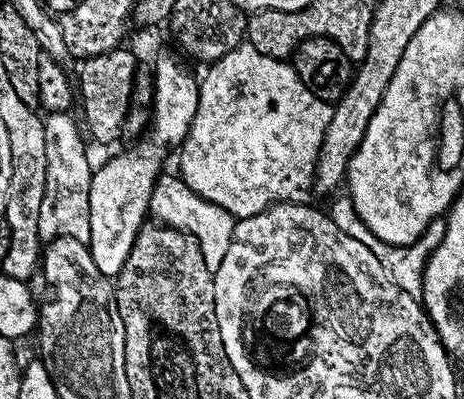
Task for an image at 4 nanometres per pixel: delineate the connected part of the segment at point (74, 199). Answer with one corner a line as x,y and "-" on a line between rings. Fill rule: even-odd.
50,112
44,116
46,183
39,211
39,235
48,243
61,234
88,242
90,237
91,165
79,129
68,112

